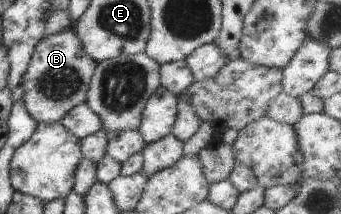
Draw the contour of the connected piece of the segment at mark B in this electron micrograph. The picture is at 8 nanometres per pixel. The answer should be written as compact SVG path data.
M75 30L43 37L34 49L29 69L19 86L24 90L26 110L38 123L60 122L74 107L87 101L90 81L98 63L83 49Z

